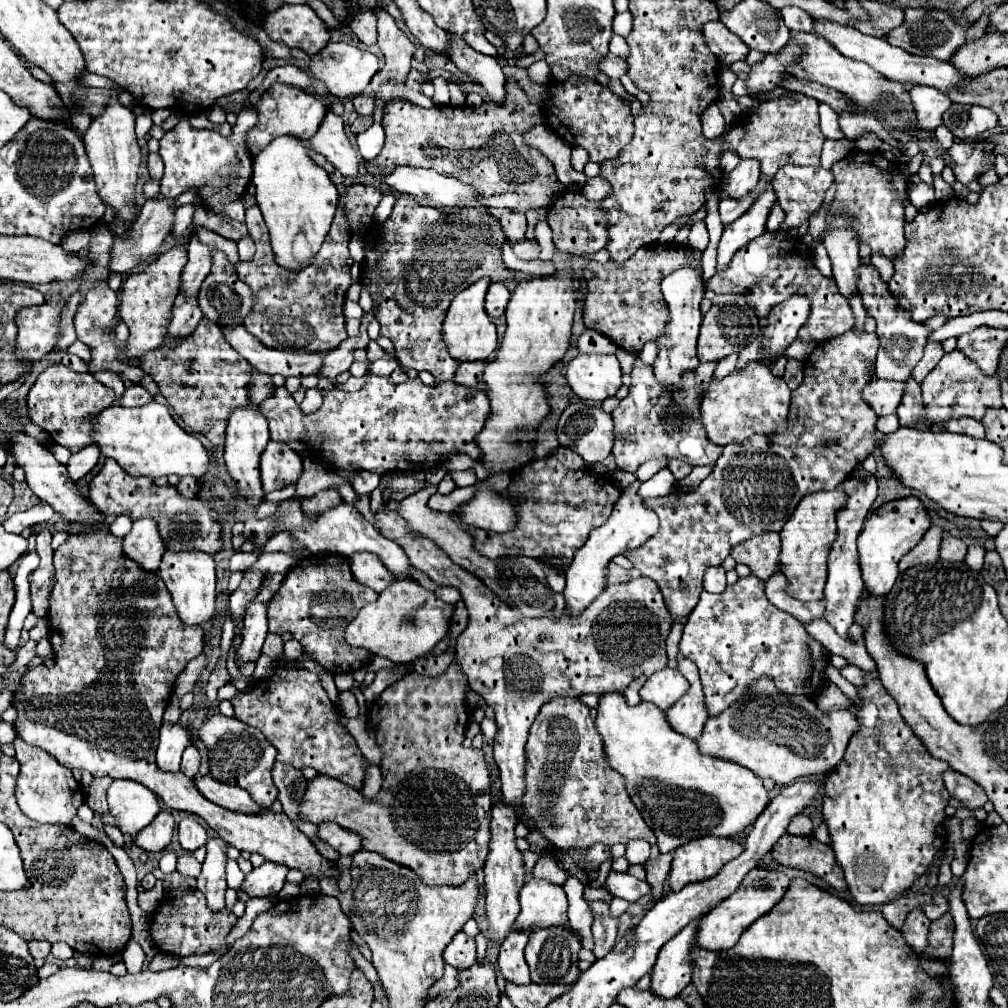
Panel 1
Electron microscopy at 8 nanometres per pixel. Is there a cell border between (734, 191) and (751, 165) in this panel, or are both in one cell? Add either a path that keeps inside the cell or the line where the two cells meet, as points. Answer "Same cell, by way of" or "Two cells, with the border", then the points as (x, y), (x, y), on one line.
Same cell, by way of (733, 186)

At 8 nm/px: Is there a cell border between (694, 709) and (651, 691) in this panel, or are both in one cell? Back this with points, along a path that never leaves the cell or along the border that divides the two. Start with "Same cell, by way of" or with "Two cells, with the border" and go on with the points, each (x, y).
Two cells, with the border (665, 711), (676, 704), (690, 687), (690, 680), (677, 669)

